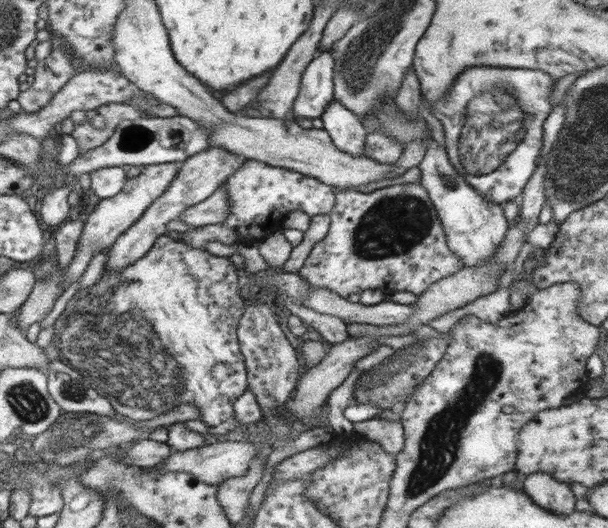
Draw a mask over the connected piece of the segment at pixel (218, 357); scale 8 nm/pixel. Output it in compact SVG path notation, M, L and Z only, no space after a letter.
M172 233L159 236L155 243L147 250L144 256L135 260L131 265L103 274L100 280L91 287L81 288L74 299L65 308L61 319L53 325L56 330L53 345L56 346L49 351L48 359L51 361L62 361L72 366L84 379L91 382L113 408L125 418L135 421L143 421L162 413L167 413L180 405L193 404L199 408L201 419L207 424L210 434L226 434L240 426L234 418L234 402L247 390L247 369L245 358L239 347L237 328L240 317L244 315L247 308L244 298L240 296L238 289L238 268L230 261L229 257L220 257L208 253L206 249L188 246L184 241L176 241Z

